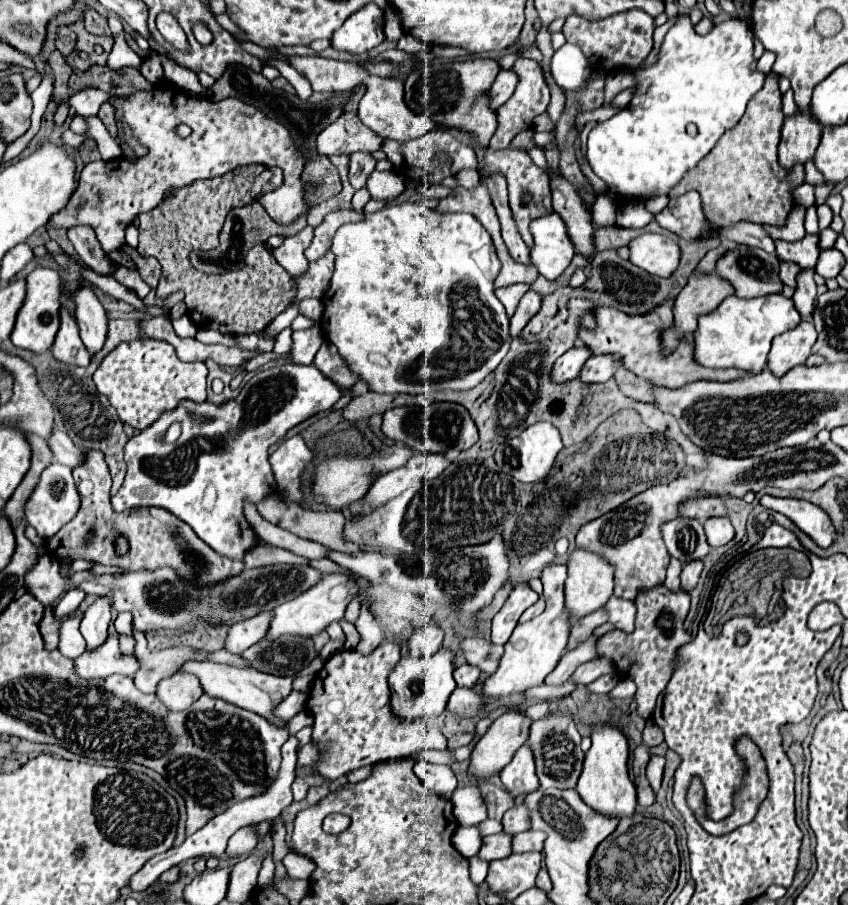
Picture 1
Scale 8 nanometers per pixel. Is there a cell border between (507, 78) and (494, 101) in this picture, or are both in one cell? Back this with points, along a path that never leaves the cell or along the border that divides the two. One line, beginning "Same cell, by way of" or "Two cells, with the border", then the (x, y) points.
Same cell, by way of (500, 98)

